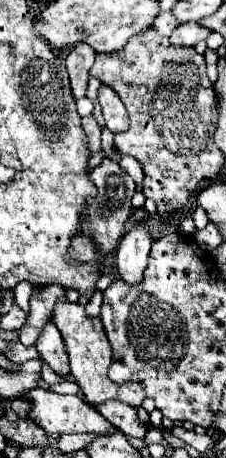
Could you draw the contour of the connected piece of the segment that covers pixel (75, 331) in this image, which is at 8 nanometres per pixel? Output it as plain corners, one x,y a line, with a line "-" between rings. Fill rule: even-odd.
60,297
54,305
54,311
52,311
52,323
60,329
62,337
64,337
64,343
66,343
66,349
68,349
68,357
70,357
70,373
74,375
76,383
80,385
82,393
86,395
88,401
92,401
94,405
102,403
102,401
108,401
108,399
118,399
118,401
126,401
130,403
132,407
140,407
142,401
146,399
146,393
144,393
144,387
142,383
134,383
134,381
128,381
128,383
112,383
106,375
108,367
110,367
110,343
108,343
108,337
106,337
106,331
102,327
102,321
100,317
88,317
86,311
84,311
84,305
80,303
70,303
64,297

